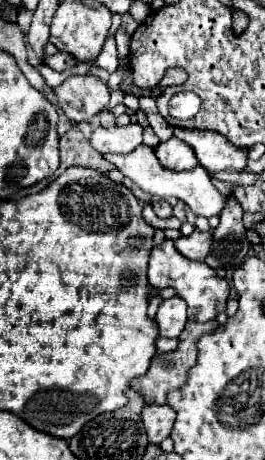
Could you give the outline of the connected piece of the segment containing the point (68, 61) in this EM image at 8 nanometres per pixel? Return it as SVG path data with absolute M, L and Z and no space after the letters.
M57 52L57 54L53 54L53 56L47 56L45 58L45 64L49 66L49 68L53 68L53 70L67 70L67 68L73 68L77 62L69 56L69 54L63 54L63 52Z

